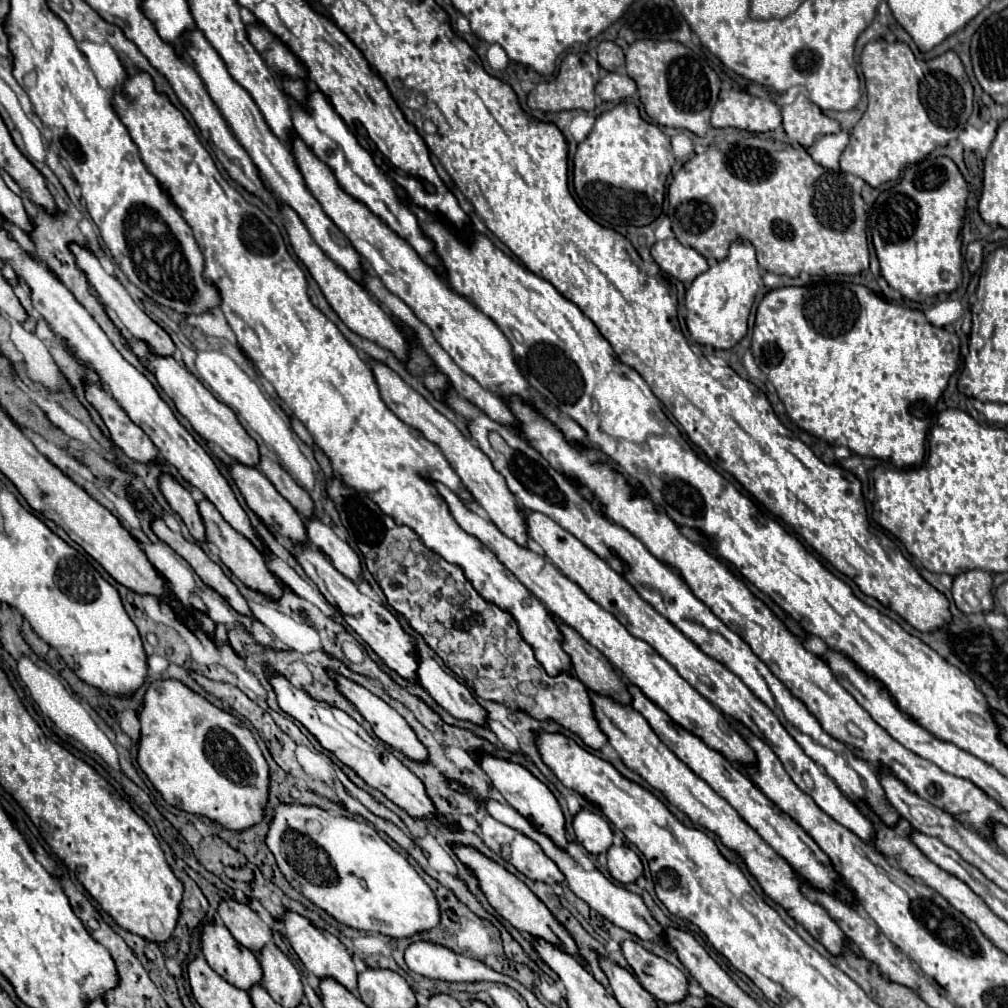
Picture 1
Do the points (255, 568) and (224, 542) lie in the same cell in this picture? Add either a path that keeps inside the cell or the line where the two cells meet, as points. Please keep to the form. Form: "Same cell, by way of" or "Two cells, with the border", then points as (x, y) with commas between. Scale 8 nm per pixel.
Same cell, by way of (234, 557)

